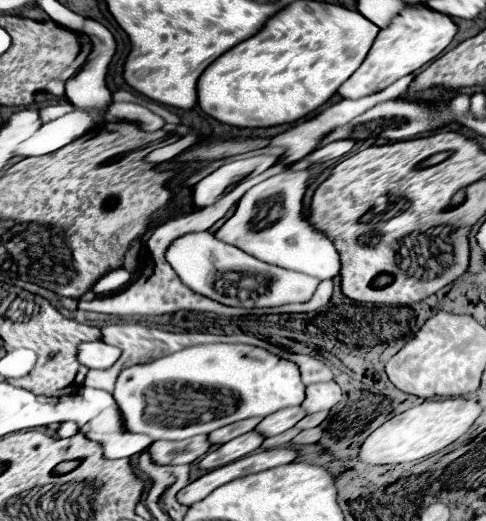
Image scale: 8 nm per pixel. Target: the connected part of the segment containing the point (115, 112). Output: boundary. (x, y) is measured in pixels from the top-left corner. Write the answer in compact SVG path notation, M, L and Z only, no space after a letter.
M114 102L110 106L110 112L106 116L106 120L126 120L126 122L134 122L138 124L142 130L146 132L156 132L160 130L165 122L162 118L154 115L148 108L132 104L132 102Z

